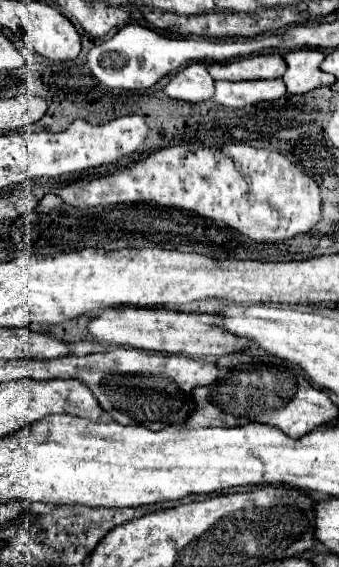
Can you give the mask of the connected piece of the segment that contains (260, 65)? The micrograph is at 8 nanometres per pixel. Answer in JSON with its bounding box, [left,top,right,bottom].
[208,53,286,81]

